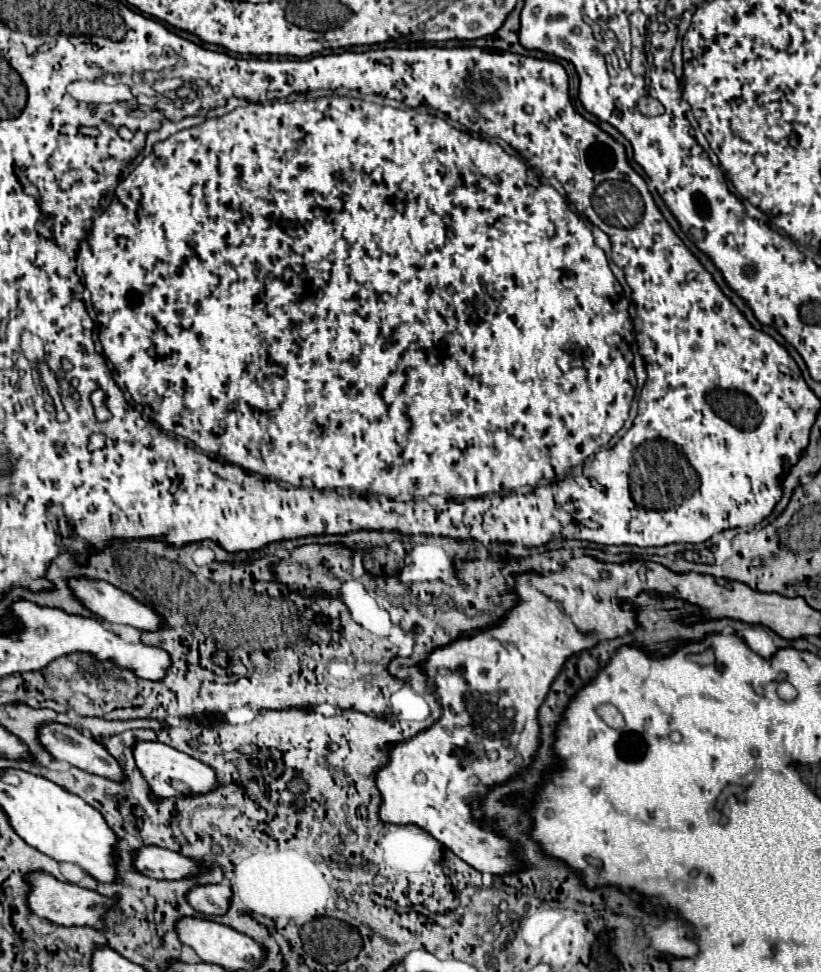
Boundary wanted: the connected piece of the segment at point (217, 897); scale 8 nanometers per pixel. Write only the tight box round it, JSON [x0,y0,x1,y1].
[188,881,232,915]

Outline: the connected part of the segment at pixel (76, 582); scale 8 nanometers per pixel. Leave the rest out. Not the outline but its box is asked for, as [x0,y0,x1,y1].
[70,579,166,631]

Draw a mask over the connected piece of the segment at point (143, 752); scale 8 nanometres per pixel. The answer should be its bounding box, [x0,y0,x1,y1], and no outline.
[134,741,218,797]

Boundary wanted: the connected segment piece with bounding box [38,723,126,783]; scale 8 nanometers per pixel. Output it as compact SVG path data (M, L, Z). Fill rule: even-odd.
M48 723L40 727L40 743L52 753L54 759L68 761L70 765L88 773L114 779L116 783L126 781L120 763L106 751L106 747L92 737L66 727L60 723Z

